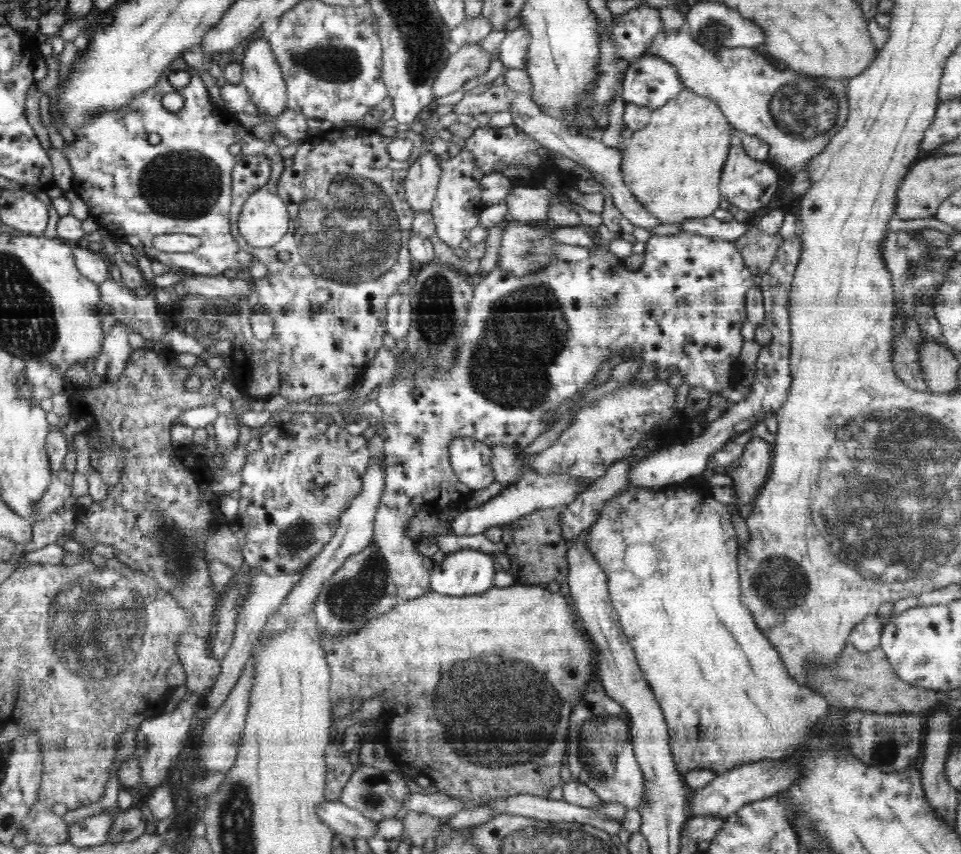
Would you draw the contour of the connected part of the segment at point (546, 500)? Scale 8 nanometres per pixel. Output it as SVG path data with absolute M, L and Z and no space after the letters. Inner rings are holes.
M531 471L526 473L521 479L518 479L513 485L478 508L466 508L456 518L452 519L452 528L448 526L452 535L473 536L483 534L491 527L507 527L517 518L531 514L543 508L562 508L565 505L572 504L577 496L585 492L580 486L580 481L572 480L568 473L554 473L542 475Z

